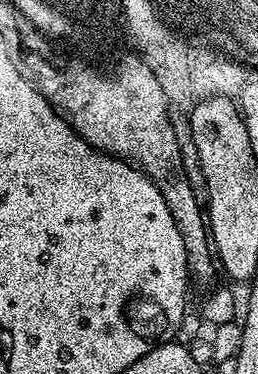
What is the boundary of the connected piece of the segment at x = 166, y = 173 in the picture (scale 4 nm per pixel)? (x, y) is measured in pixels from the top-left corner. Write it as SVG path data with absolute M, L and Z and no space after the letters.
M131 58L114 80L101 80L96 75L82 74L78 78L79 91L59 91L53 95L53 106L66 119L67 124L78 135L97 151L104 155L114 155L117 159L126 159L144 171L159 187L159 192L165 197L165 205L169 205L169 213L173 213L173 221L177 221L177 229L181 233L181 241L185 241L187 254L187 270L190 278L199 283L207 283L217 275L217 263L213 258L213 244L209 238L209 224L205 218L205 207L195 196L191 188L191 179L187 176L189 167L181 163L176 154L177 143L181 140L180 133L175 132L173 115L164 114L164 98L159 86L152 79L151 72L143 63Z

